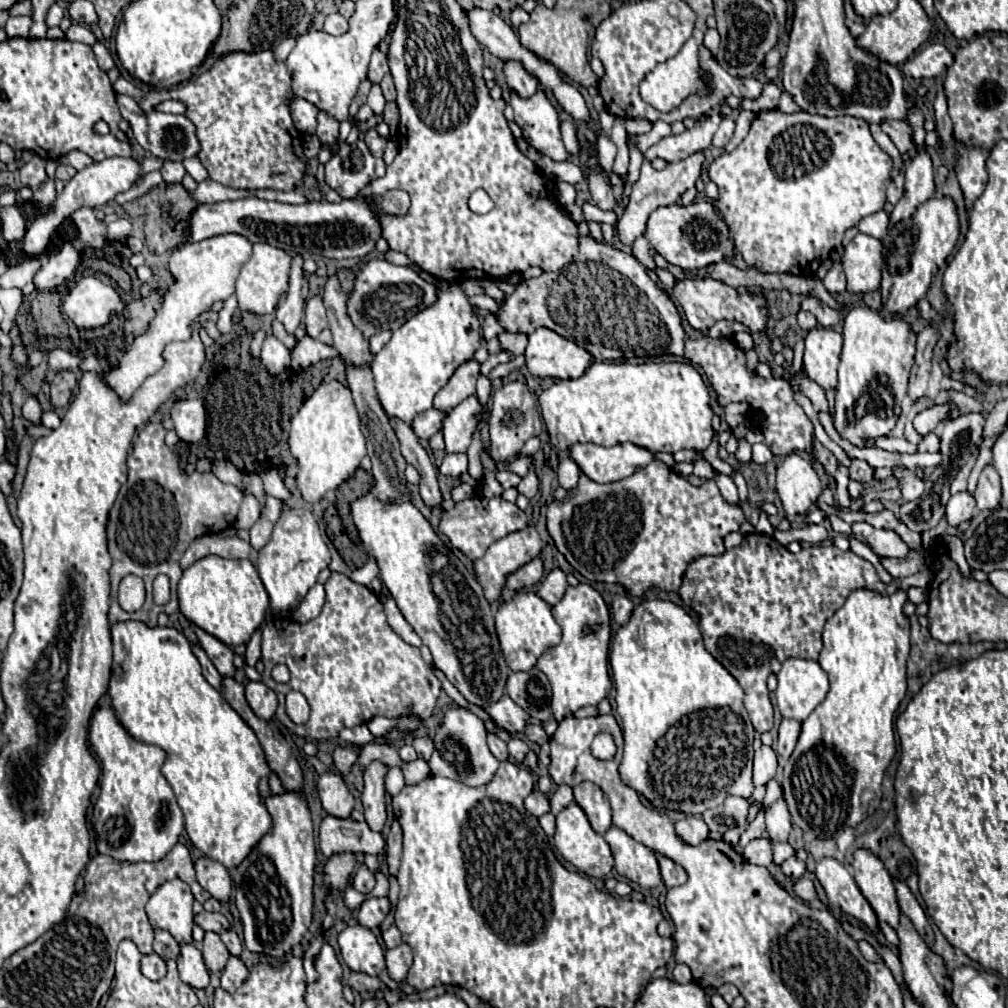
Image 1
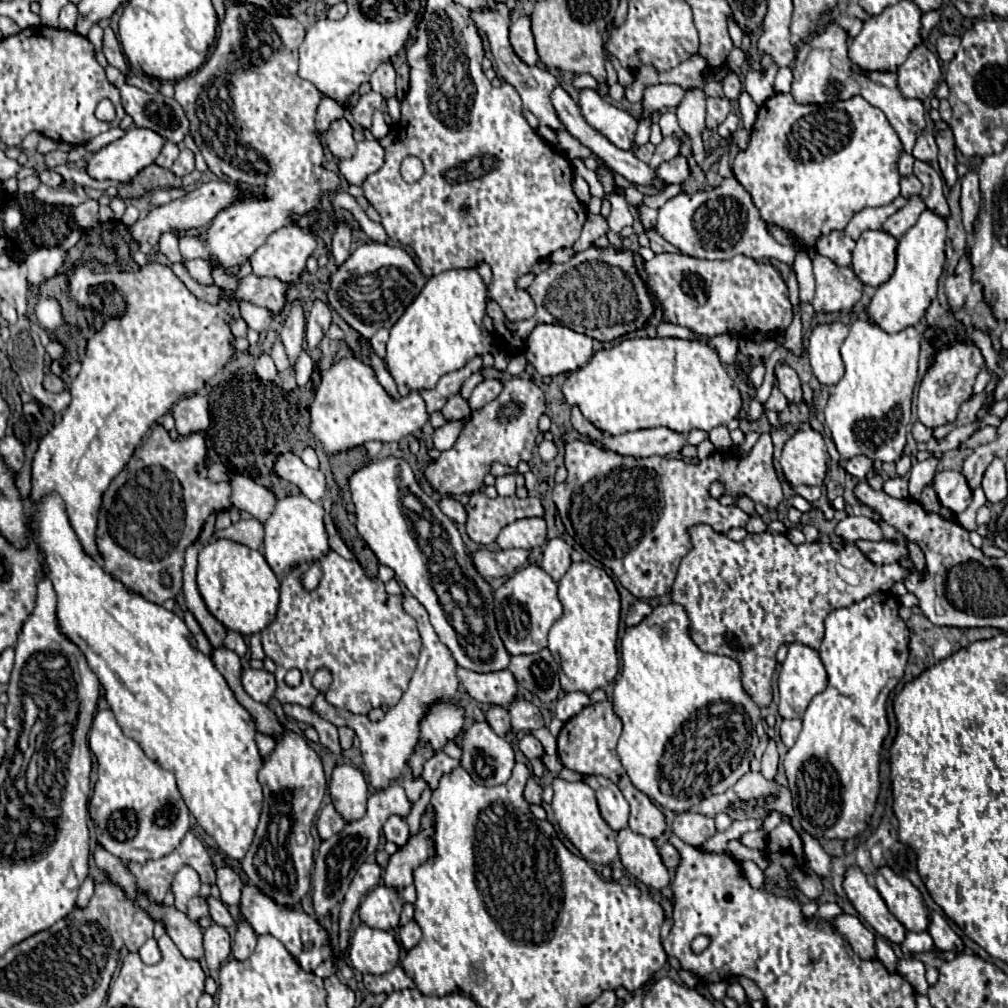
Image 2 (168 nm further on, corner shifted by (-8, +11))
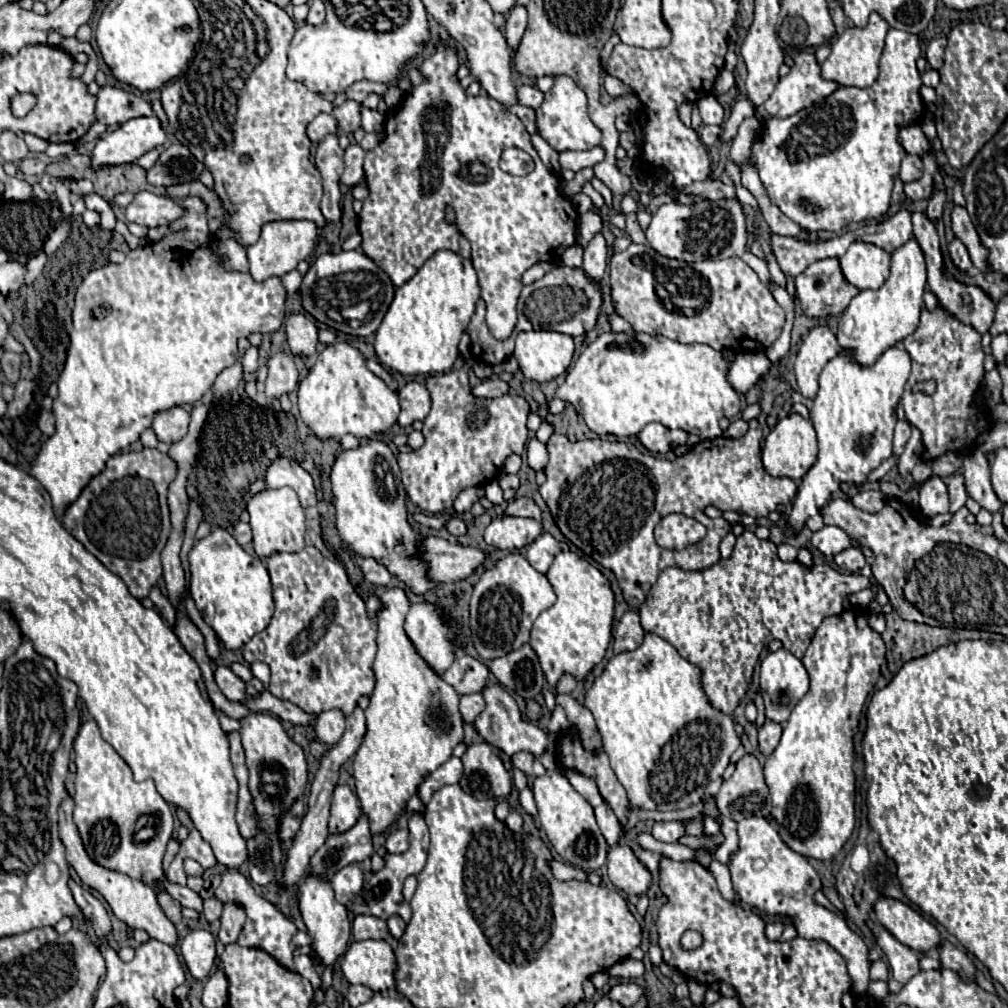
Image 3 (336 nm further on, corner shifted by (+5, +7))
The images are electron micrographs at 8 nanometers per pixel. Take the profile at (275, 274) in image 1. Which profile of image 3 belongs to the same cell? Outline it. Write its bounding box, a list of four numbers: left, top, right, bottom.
[249,221,317,281]

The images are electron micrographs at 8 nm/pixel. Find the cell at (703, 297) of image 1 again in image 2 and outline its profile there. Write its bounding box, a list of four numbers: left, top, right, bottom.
[646,253,792,335]

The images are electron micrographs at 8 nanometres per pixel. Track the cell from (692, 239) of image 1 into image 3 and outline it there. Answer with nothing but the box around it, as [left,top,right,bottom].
[647,199,747,263]

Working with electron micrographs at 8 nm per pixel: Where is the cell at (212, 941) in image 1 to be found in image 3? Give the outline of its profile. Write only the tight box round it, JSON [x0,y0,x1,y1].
[181,929,215,981]

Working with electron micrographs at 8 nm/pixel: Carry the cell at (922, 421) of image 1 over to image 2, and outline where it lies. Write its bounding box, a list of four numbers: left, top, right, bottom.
[918,343,984,427]

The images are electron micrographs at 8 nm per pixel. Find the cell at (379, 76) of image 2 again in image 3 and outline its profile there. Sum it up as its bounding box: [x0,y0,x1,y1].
[345,81,387,103]

